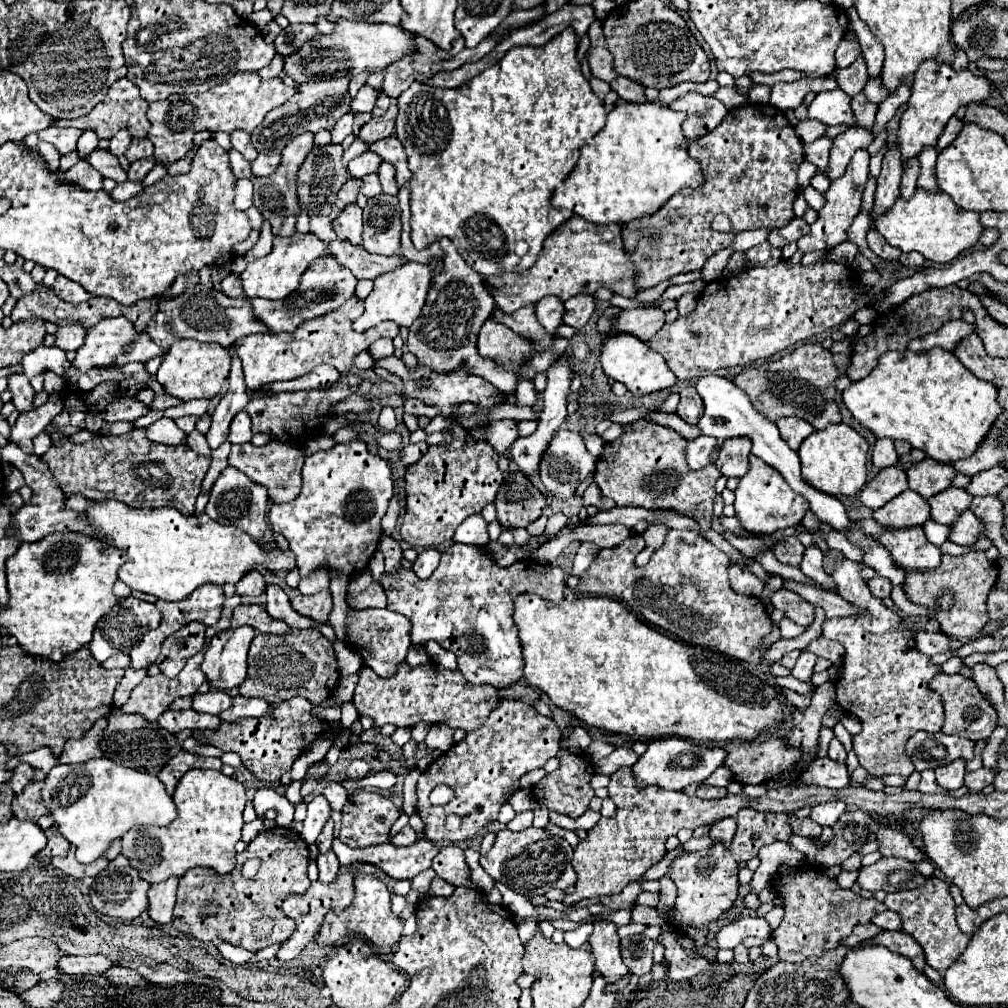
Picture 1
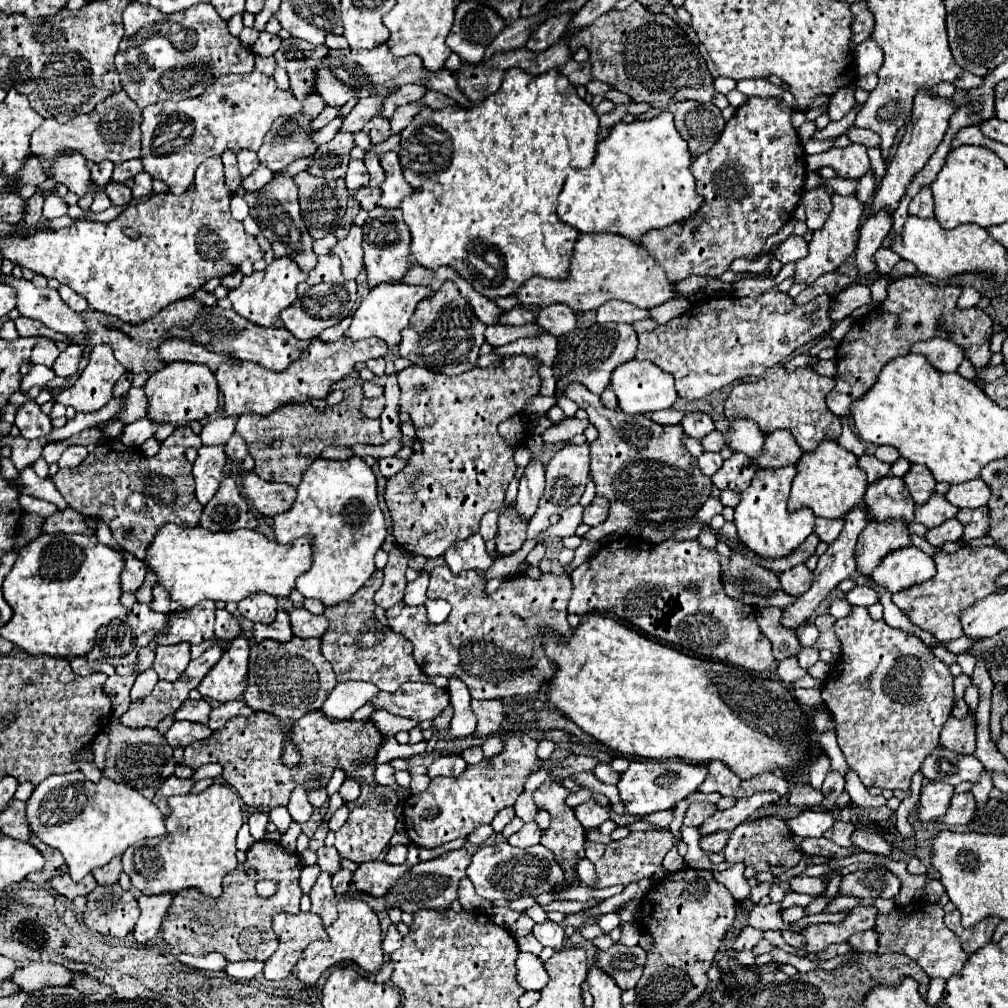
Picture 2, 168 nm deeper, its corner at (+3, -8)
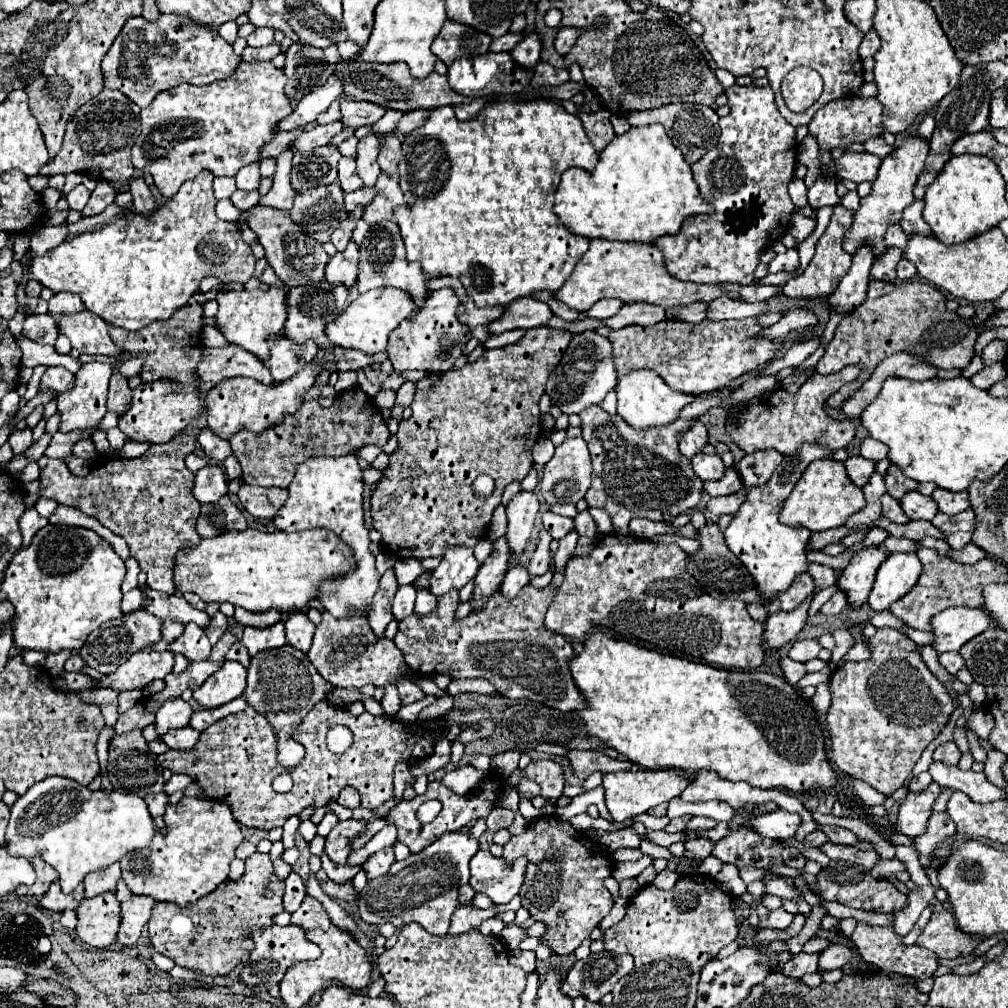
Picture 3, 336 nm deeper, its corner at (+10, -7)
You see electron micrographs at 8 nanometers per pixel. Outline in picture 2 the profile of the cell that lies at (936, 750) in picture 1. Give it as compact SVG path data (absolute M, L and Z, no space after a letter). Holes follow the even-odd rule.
M943 746L935 748L921 766L923 776L929 780L941 780L951 786L961 782L979 782L979 774L983 772L983 764L975 756L955 754Z

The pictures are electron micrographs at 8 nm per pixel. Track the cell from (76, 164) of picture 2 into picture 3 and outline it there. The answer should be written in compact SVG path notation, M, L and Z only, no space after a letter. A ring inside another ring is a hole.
M82 185L74 187L74 189L66 195L66 201L68 201L70 209L76 209L76 211L82 211L82 209L86 207L88 199L90 199L90 191L88 191L86 187L82 187Z

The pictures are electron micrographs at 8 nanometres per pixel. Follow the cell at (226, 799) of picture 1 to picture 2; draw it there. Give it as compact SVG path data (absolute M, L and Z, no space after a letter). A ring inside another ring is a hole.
M209 786L201 794L171 796L167 834L145 844L135 844L123 854L123 872L143 894L177 894L195 888L205 896L219 898L223 878L237 868L235 838L243 826L239 796L227 786Z

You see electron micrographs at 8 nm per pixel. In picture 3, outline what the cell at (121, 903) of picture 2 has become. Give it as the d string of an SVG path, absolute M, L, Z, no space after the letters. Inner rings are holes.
M112 891L82 899L78 907L78 937L96 949L106 949L116 941L120 929L120 901Z

